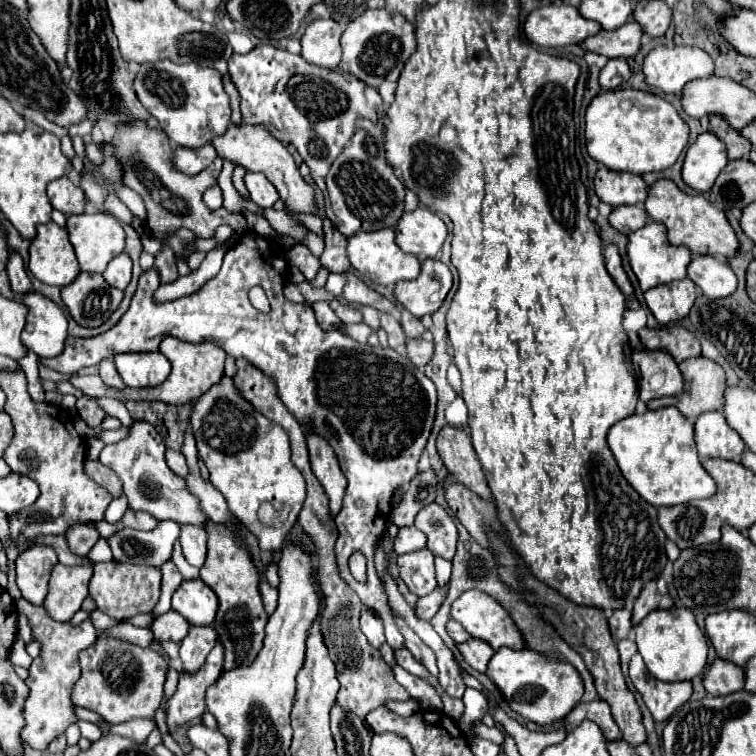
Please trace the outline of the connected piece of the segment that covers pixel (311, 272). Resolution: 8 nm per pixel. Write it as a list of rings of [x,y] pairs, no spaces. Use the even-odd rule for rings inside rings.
[[[295,245],[291,251],[289,251],[289,263],[293,265],[293,267],[297,267],[303,275],[305,275],[305,279],[307,281],[311,281],[315,275],[317,275],[317,271],[319,271],[319,267],[321,267],[321,263],[319,263],[319,259],[305,247],[305,245]]]

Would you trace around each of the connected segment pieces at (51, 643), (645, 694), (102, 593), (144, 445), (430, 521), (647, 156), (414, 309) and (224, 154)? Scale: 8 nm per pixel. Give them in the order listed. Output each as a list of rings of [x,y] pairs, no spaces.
[[[25,599],[17,601],[17,609],[29,619],[33,639],[41,643],[41,655],[37,659],[33,659],[33,663],[29,667],[29,677],[25,679],[31,693],[29,693],[29,697],[25,701],[25,709],[23,709],[25,727],[21,731],[21,739],[23,739],[23,743],[31,745],[33,749],[43,751],[55,737],[65,733],[65,729],[69,725],[79,721],[79,717],[73,711],[73,703],[71,703],[73,685],[77,683],[77,679],[81,675],[77,655],[79,655],[79,651],[83,651],[95,643],[97,633],[89,619],[83,621],[81,625],[63,625],[59,621],[51,621],[51,617],[47,617],[43,607],[37,607]]]
[[[639,653],[633,655],[633,659],[629,663],[629,677],[631,677],[635,689],[641,693],[641,697],[655,721],[667,721],[693,693],[691,681],[665,683],[665,681],[651,677],[651,673],[647,673],[647,667]]]
[[[117,561],[97,563],[89,583],[89,595],[95,599],[97,609],[119,621],[127,621],[137,613],[149,613],[157,605],[161,595],[161,569]]]
[[[135,421],[135,425],[129,431],[131,433],[127,439],[119,441],[117,445],[107,445],[99,455],[99,461],[113,469],[117,477],[123,481],[129,509],[145,511],[157,517],[159,521],[169,519],[179,525],[195,525],[205,529],[209,519],[203,513],[199,499],[193,493],[189,493],[187,483],[181,477],[175,477],[175,473],[167,467],[165,445],[159,433],[155,433],[155,429],[151,429],[151,425],[147,425],[145,421]]]
[[[425,505],[415,517],[415,527],[427,535],[427,549],[433,551],[433,555],[449,561],[453,559],[457,527],[441,505]]]
[[[615,89],[597,95],[585,113],[587,153],[611,171],[627,171],[635,175],[663,171],[671,167],[689,139],[689,127],[675,107],[665,99],[637,91]]]
[[[425,259],[421,273],[413,281],[399,281],[395,299],[415,317],[435,313],[451,289],[451,271],[439,259]]]
[[[229,125],[229,129],[213,139],[213,147],[221,159],[231,161],[233,165],[241,165],[247,171],[261,171],[267,175],[267,179],[277,187],[281,199],[285,201],[285,207],[295,211],[295,213],[309,213],[309,215],[319,215],[315,201],[313,201],[313,187],[303,181],[299,175],[299,169],[287,151],[287,147],[277,141],[267,127],[263,125]]]

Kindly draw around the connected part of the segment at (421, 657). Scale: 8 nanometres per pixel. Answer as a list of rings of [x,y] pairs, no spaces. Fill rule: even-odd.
[[[393,613],[395,615],[395,621],[397,621],[397,627],[399,627],[399,631],[401,631],[401,635],[405,637],[405,647],[413,653],[413,657],[419,661],[419,663],[423,663],[425,667],[427,667],[427,671],[435,677],[439,671],[437,671],[437,661],[435,661],[435,653],[431,653],[431,649],[419,639],[419,635],[413,631],[413,629],[409,629],[407,627],[407,623],[397,615],[397,613]]]

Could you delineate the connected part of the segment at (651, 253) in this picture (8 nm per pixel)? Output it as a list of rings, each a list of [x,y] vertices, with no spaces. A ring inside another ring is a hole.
[[[647,221],[647,225],[635,233],[629,233],[627,237],[627,257],[633,273],[639,279],[639,285],[643,291],[653,289],[663,283],[671,283],[675,279],[687,277],[687,265],[691,261],[691,251],[687,247],[673,247],[667,245],[667,235],[663,225],[657,221]]]

